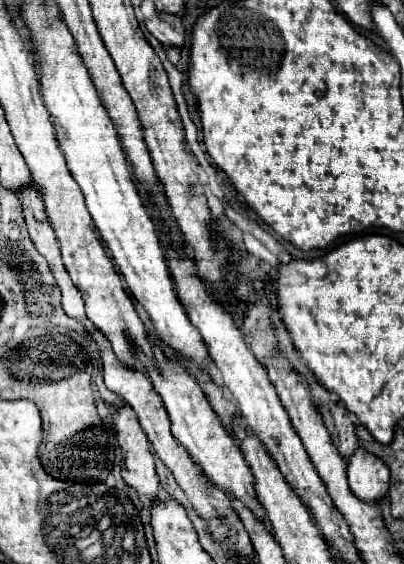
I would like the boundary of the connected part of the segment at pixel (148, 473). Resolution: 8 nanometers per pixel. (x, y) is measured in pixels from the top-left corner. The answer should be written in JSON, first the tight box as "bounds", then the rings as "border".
{"bounds":[113,406,159,506],"border":[[[131,406],[113,408],[113,424],[123,452],[123,480],[135,488],[145,506],[149,506],[149,502],[157,498],[159,478],[155,476],[155,464],[147,436],[143,434]]]}

